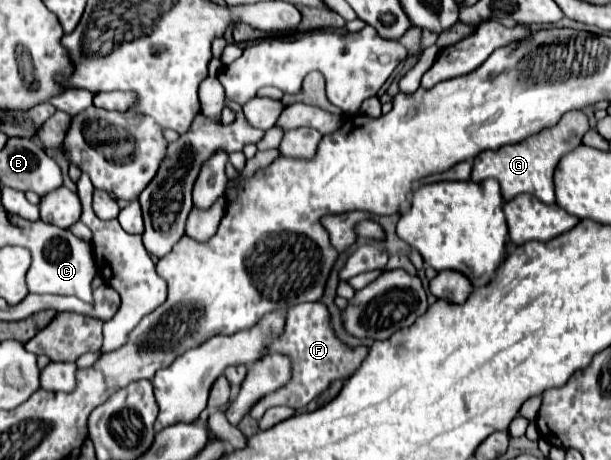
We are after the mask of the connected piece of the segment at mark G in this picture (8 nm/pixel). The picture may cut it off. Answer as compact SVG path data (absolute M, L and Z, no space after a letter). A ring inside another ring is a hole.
M568 112L562 116L562 120L552 126L552 128L544 128L538 134L532 134L530 138L518 142L518 144L508 144L508 146L500 146L498 150L484 150L474 158L474 166L472 166L472 180L474 182L482 182L486 178L496 178L500 182L500 190L504 200L512 200L516 194L528 192L534 194L536 198L540 198L546 204L554 202L554 168L560 162L560 158L574 150L574 146L578 146L582 142L582 136L590 130L588 124L588 116L584 112Z

